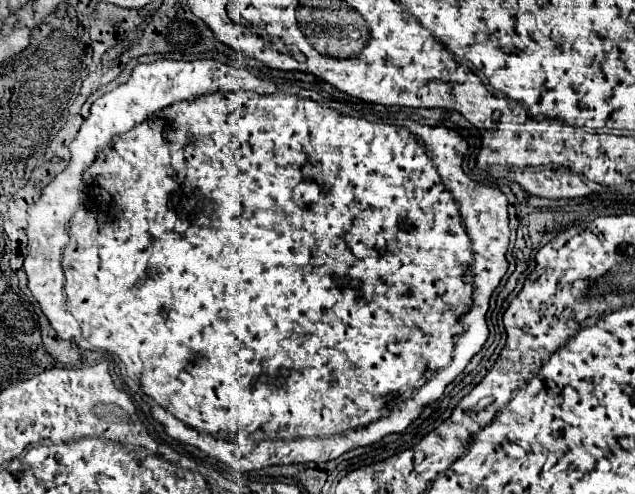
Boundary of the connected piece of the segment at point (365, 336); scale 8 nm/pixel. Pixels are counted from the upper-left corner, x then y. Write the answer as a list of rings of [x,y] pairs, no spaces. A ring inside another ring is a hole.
[[[160,59],[148,65],[136,65],[132,71],[132,77],[124,85],[116,87],[114,91],[108,91],[106,95],[102,95],[100,99],[92,103],[88,119],[82,123],[76,139],[70,143],[68,167],[44,187],[42,197],[28,209],[28,217],[26,217],[28,219],[28,231],[26,231],[28,253],[26,253],[22,269],[28,277],[30,293],[42,307],[42,313],[48,317],[58,337],[76,341],[80,349],[96,347],[96,349],[116,355],[126,365],[128,375],[132,379],[138,379],[142,391],[148,395],[145,401],[152,409],[152,417],[164,427],[164,431],[172,439],[178,439],[186,445],[194,445],[200,451],[208,453],[210,457],[238,471],[260,471],[268,465],[332,461],[350,449],[372,445],[390,433],[402,433],[422,413],[426,405],[434,403],[444,393],[446,385],[452,383],[464,371],[470,359],[484,347],[488,339],[488,325],[486,325],[488,301],[494,289],[500,285],[500,279],[508,271],[506,251],[508,251],[510,228],[507,197],[498,187],[478,185],[462,171],[462,157],[468,151],[468,143],[456,131],[446,129],[446,127],[420,127],[412,123],[410,131],[424,141],[422,145],[404,127],[372,123],[364,117],[350,117],[350,115],[340,113],[338,109],[320,105],[312,99],[276,93],[276,91],[278,87],[274,83],[262,81],[246,69],[234,69],[234,67],[228,67],[212,59],[200,59],[200,61]],[[88,167],[90,167],[92,181],[94,181],[94,193],[88,195],[80,207],[82,193],[84,193],[80,185],[82,185],[82,175]],[[394,401],[400,401],[400,403],[392,409],[392,413],[388,417],[378,419],[378,407],[384,407],[386,403],[394,403]]]

